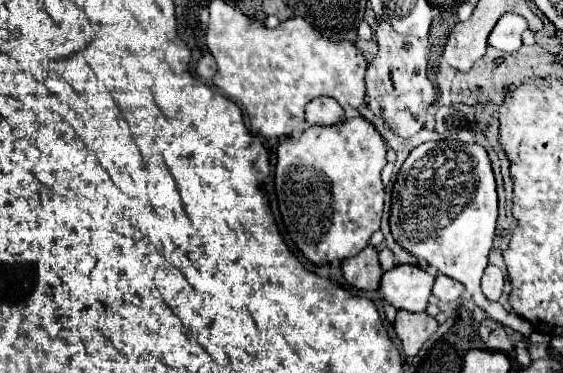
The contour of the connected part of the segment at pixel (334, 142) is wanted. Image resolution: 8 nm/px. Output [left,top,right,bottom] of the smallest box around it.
[276,117,386,265]

